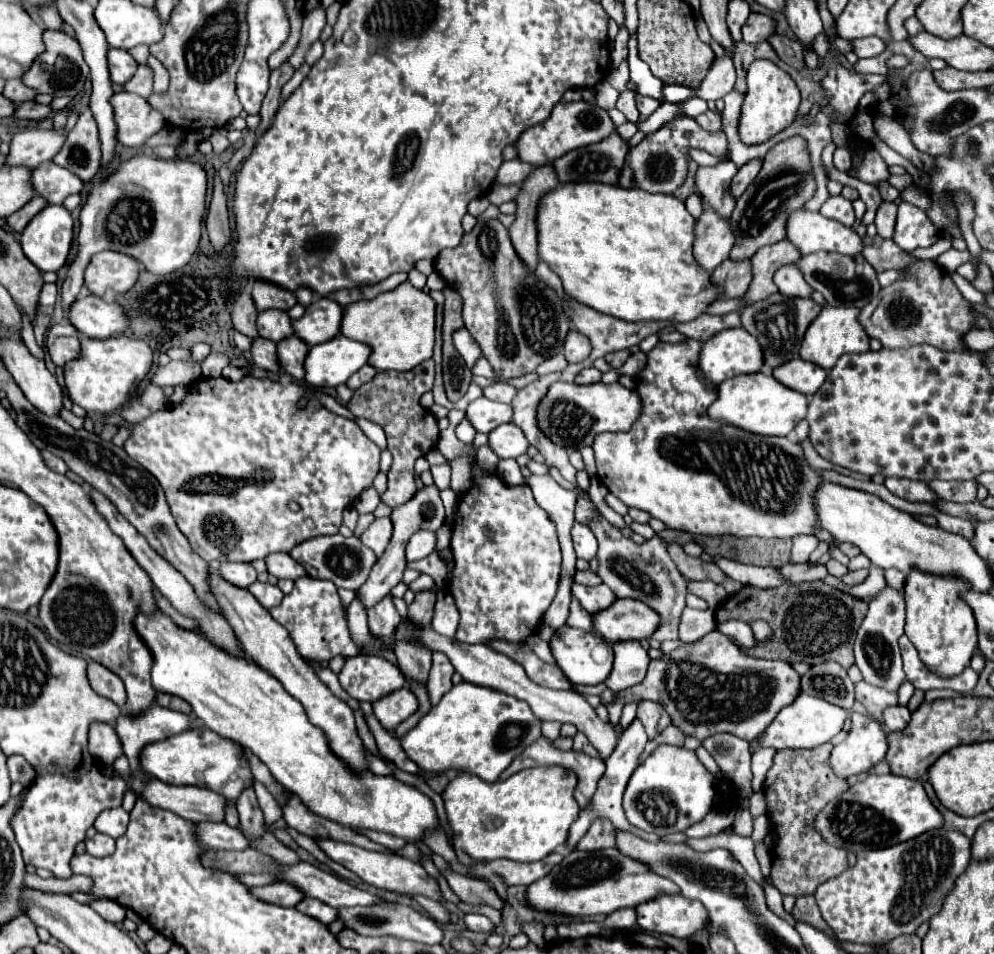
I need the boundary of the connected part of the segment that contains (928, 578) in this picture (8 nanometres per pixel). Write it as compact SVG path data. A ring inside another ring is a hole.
M910 570L910 574L906 576L906 636L918 650L922 664L942 678L962 674L970 664L972 652L978 642L974 614L970 612L970 606L958 598L962 590L968 590L968 586L956 578L932 576L920 570Z

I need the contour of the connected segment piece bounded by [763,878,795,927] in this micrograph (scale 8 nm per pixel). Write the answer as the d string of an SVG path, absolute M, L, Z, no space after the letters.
M766 878L764 879L763 889L766 896L766 902L768 908L777 914L778 916L789 921L789 924L794 927L795 919L791 914L788 914L783 907L783 895L778 891L777 888L770 885Z

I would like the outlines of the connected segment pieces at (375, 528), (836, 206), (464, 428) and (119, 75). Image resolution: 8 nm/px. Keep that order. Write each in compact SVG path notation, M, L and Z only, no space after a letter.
M376 518L370 528L360 536L362 544L368 546L370 550L374 550L374 554L382 556L382 552L386 550L388 542L392 536L392 522L390 518Z
M832 196L826 200L826 204L820 210L822 216L832 218L842 222L844 226L852 226L854 224L854 210L852 210L852 202L846 200L844 196Z
M462 420L462 424L458 424L458 428L456 428L456 438L460 442L472 442L474 436L476 436L476 430L470 426L468 420Z
M110 48L110 52L108 52L108 70L110 70L110 80L114 84L126 84L134 76L136 68L138 68L136 60L126 50Z

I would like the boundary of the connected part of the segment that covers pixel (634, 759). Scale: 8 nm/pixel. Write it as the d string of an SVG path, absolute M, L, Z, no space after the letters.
M634 720L634 722L632 722L632 724L622 732L622 736L620 736L620 740L618 740L618 746L616 746L614 754L606 760L606 772L604 772L604 776L600 778L598 788L596 788L594 796L590 798L590 804L588 804L584 810L580 810L578 820L570 826L570 834L568 834L568 840L566 840L568 850L576 848L578 840L588 832L590 824L592 824L594 820L598 820L598 818L606 818L606 820L614 822L614 826L620 826L620 828L630 828L630 831L634 833L636 832L640 837L650 842L659 841L659 837L656 836L656 834L647 833L638 828L628 826L630 822L626 822L626 816L624 816L624 810L622 810L622 794L624 794L624 788L626 788L626 784L628 784L632 772L638 768L638 758L640 758L644 746L646 746L646 742L648 742L648 738L646 738L644 726L642 726L640 722L636 722L636 720Z

